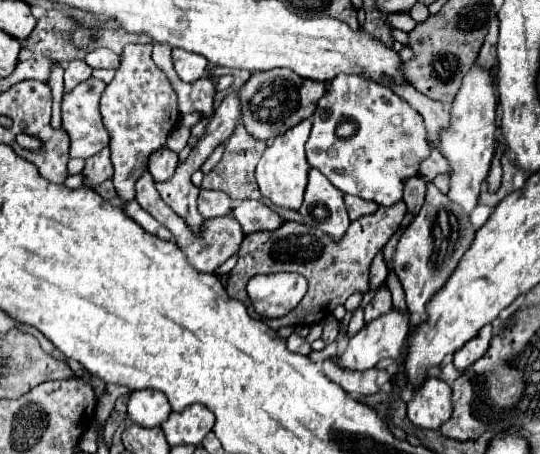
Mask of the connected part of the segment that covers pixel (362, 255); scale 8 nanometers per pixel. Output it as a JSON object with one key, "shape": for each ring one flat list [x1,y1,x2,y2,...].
{"shape":[[397,201,389,207,379,207,371,215,363,215,357,221,353,221,343,237,343,241,333,243,325,233,319,233,319,229,311,229,303,223,291,223,285,221,281,227,275,231,257,231,251,233,243,239,241,249,239,249,239,261,235,269,229,273,229,279,225,283,229,297,241,301,247,311,253,317,261,317,249,301,249,295,245,291,247,281,253,275,259,273,277,273,277,271,289,271,289,273,299,273,307,277,309,281,309,291,303,297,303,303,299,303,291,313,279,319,269,319,261,317,271,329,279,329,283,325,307,325,313,327,321,319,327,319,337,305,343,305,349,295,361,291,365,293,369,289,369,265,373,257,379,253,379,249,391,239,391,235,397,231,407,207,405,201]]}

